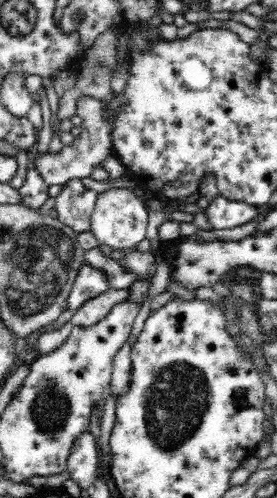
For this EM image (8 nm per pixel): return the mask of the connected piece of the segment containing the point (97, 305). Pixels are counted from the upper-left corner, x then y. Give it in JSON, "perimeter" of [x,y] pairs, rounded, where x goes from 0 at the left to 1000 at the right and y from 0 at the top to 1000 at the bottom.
{"perimeter":[[[390,580],[347,598],[310,604],[256,639],[264,655],[321,657],[354,651],[394,627],[412,610],[462,602],[466,584]]]}

